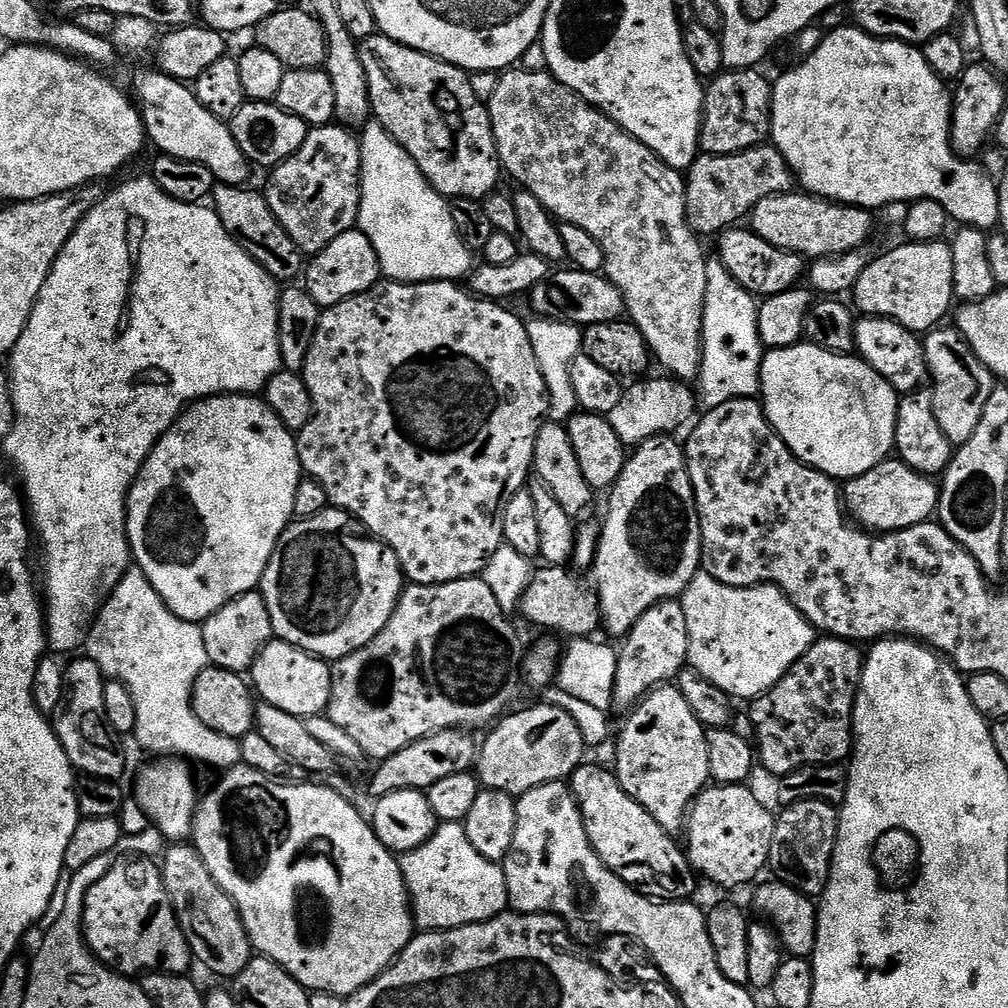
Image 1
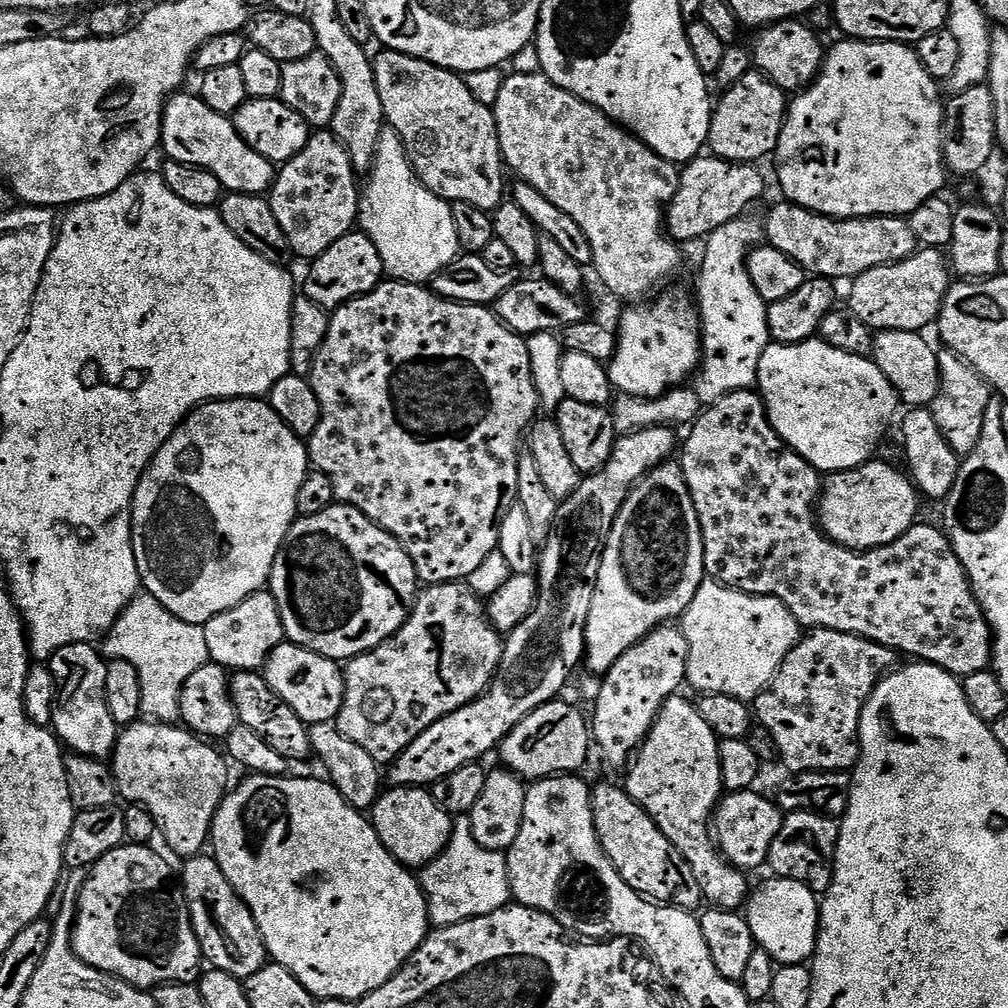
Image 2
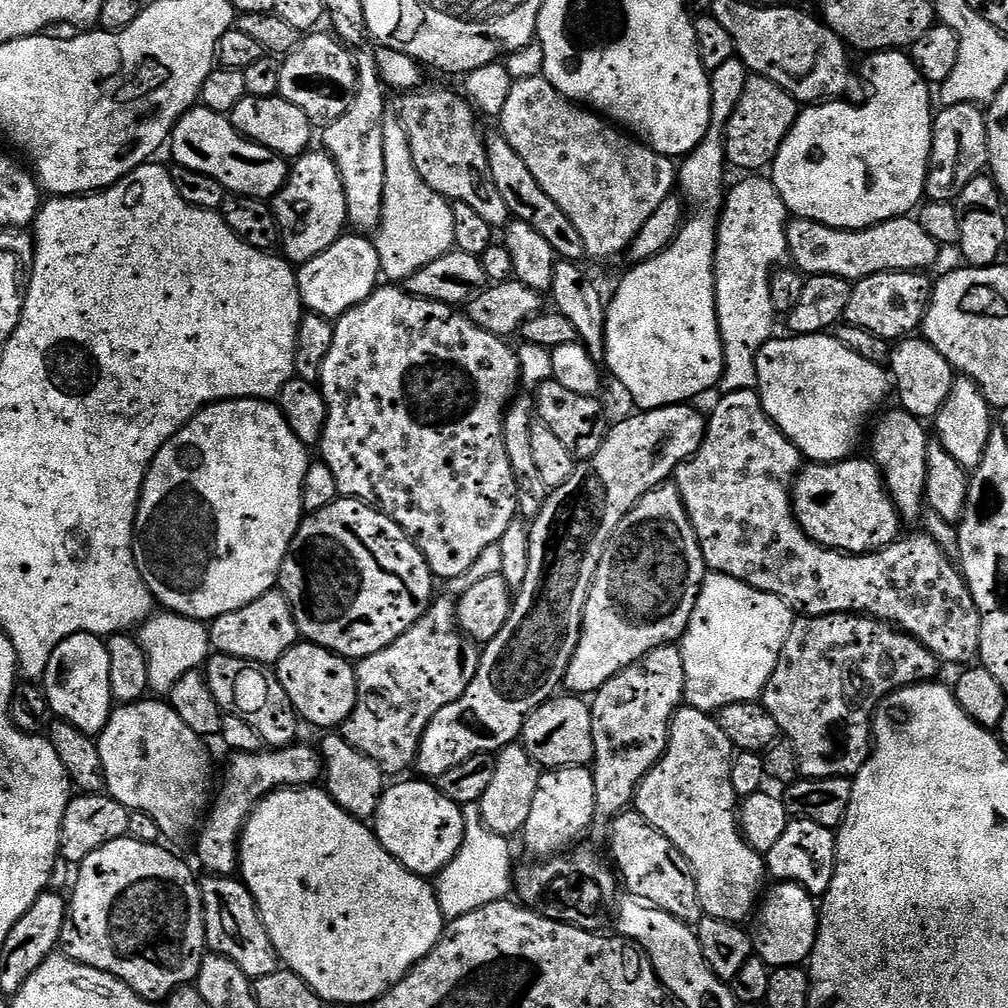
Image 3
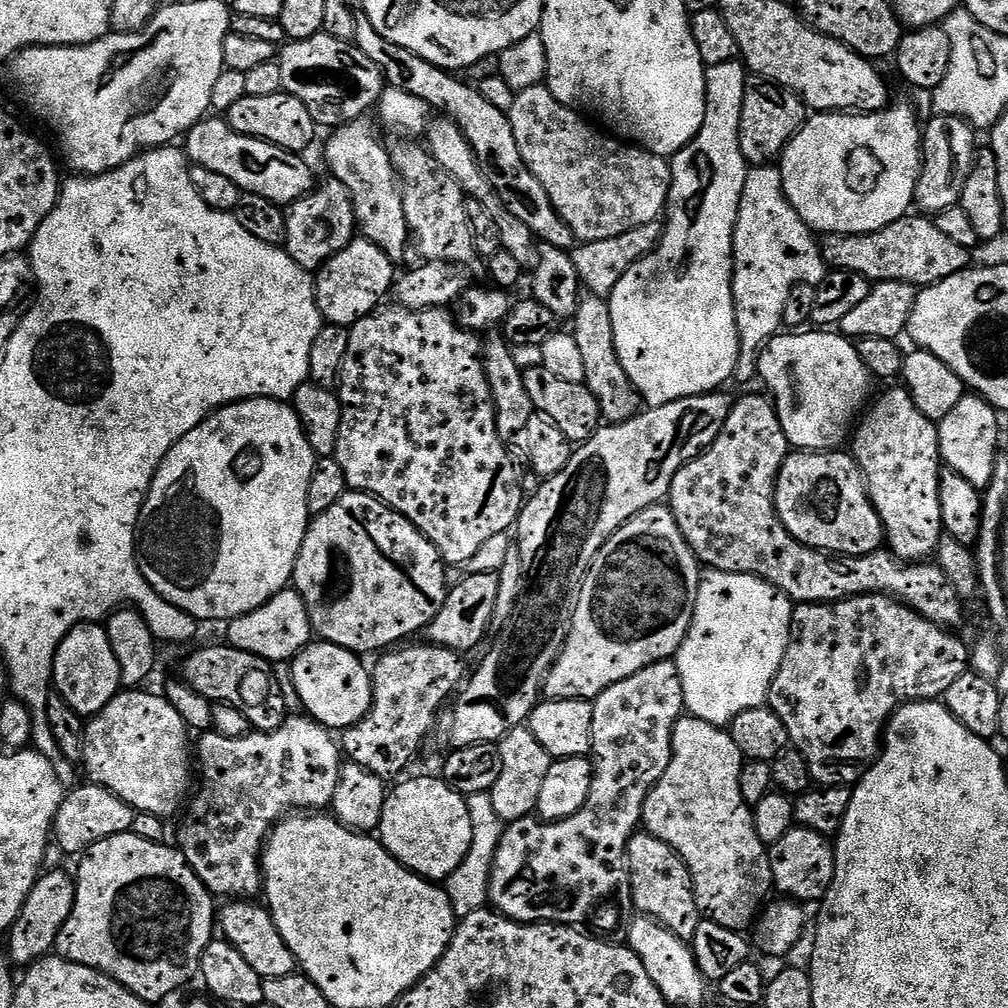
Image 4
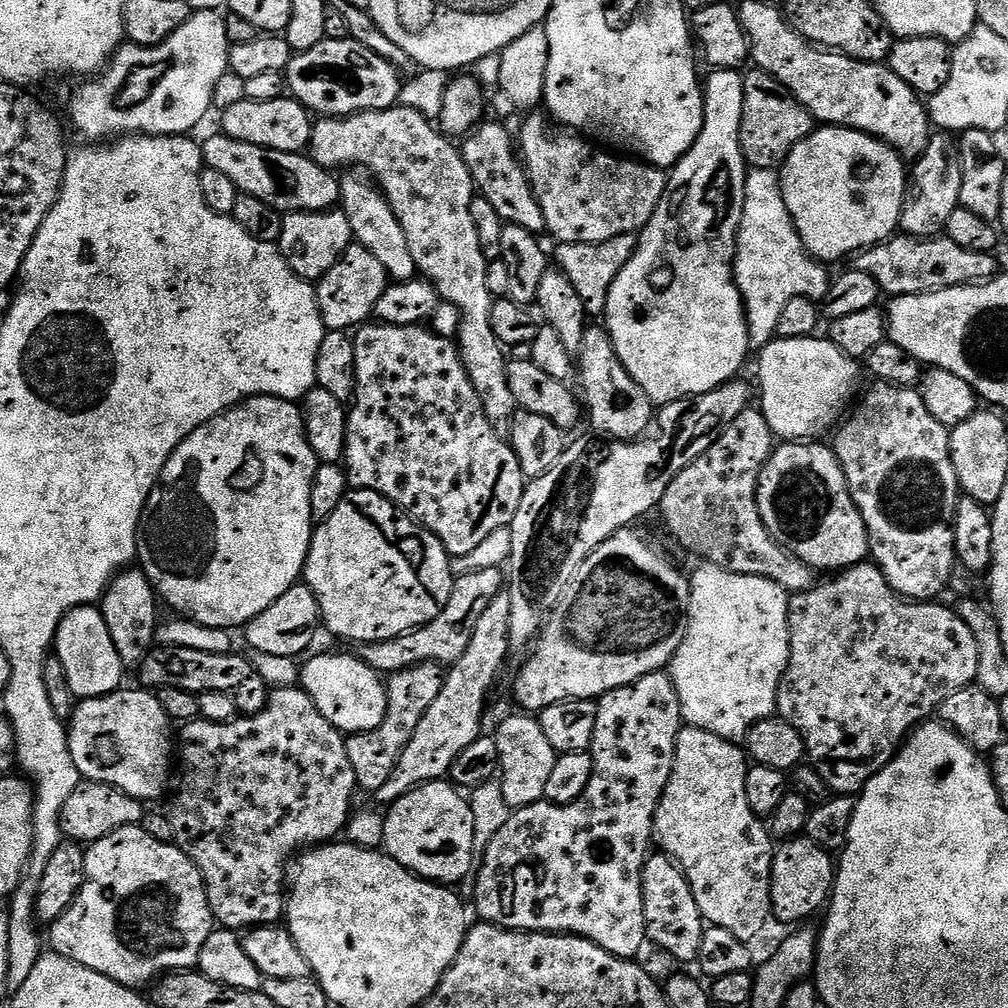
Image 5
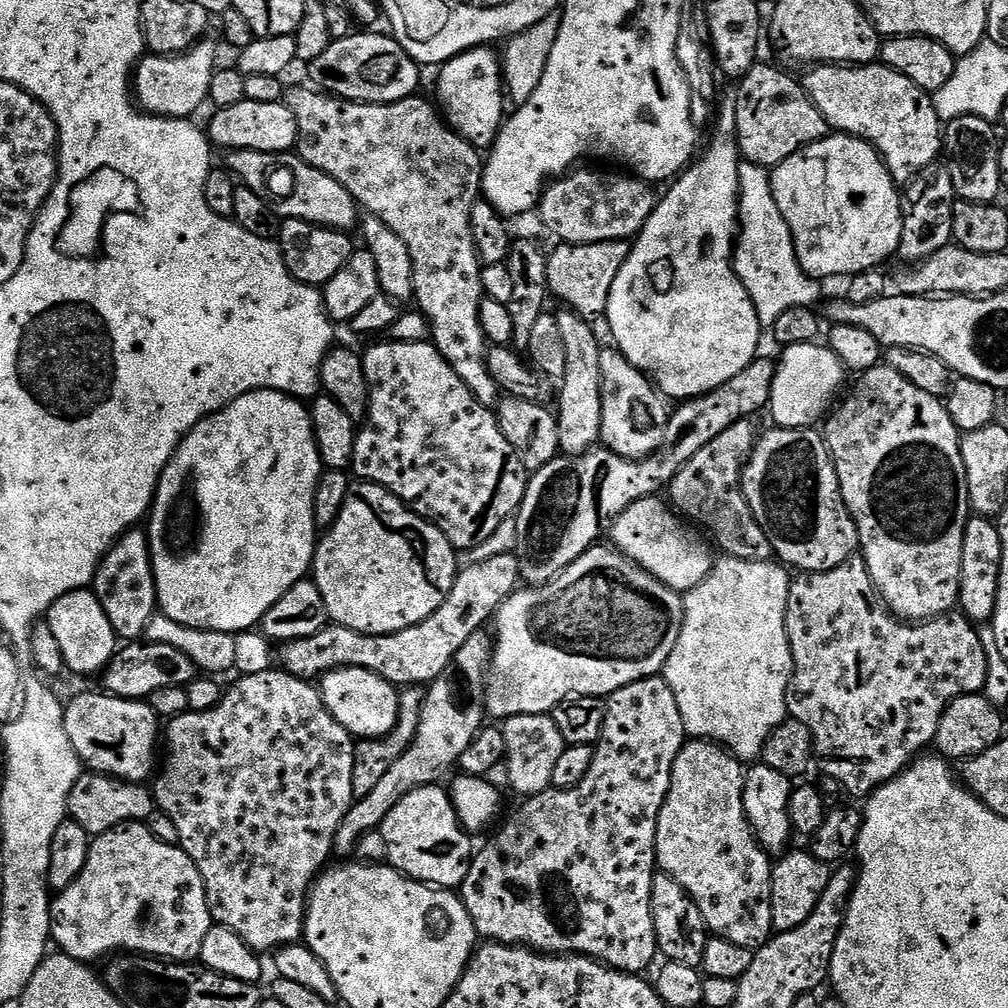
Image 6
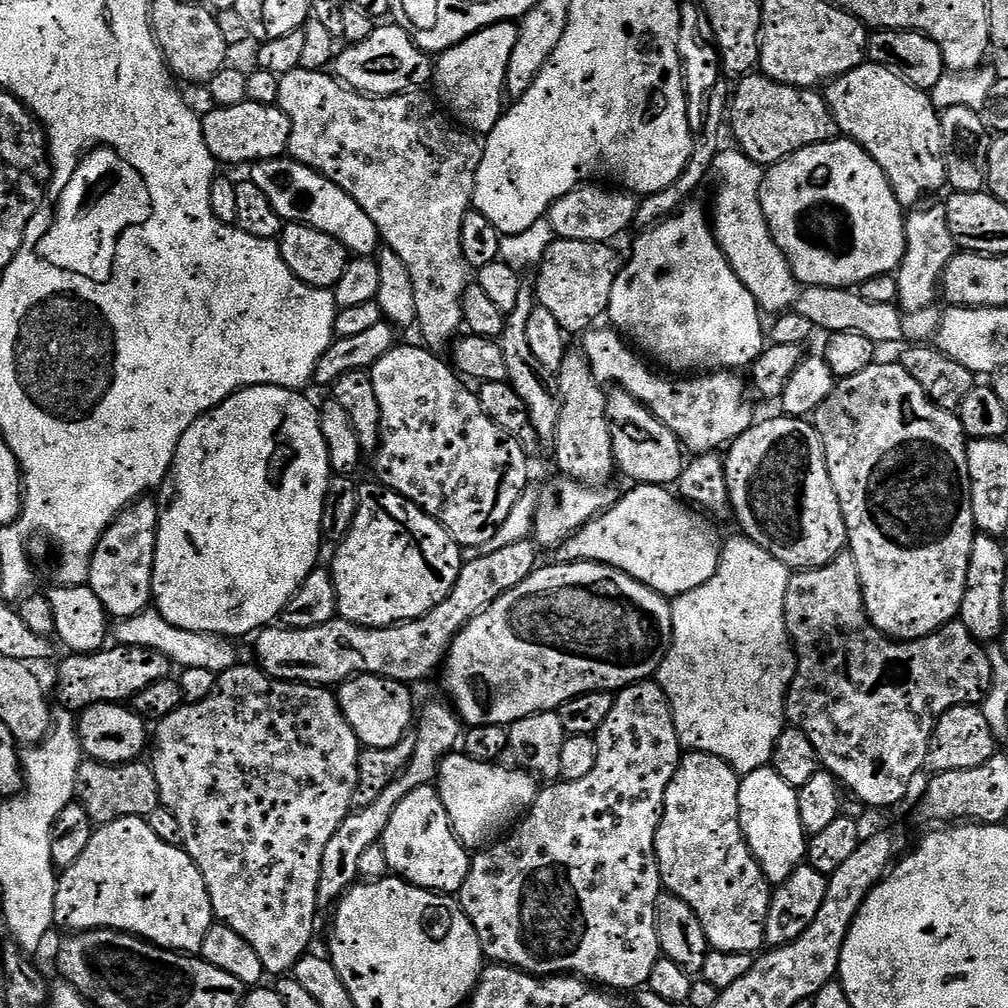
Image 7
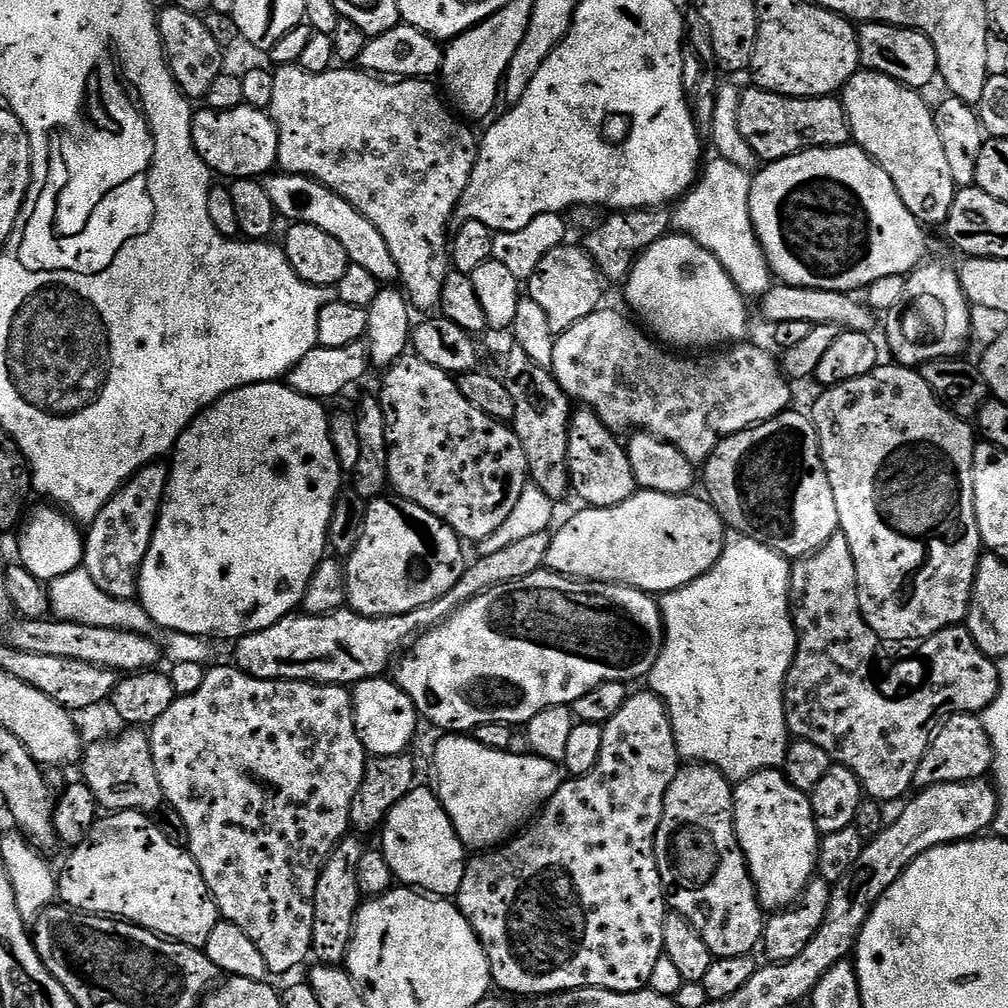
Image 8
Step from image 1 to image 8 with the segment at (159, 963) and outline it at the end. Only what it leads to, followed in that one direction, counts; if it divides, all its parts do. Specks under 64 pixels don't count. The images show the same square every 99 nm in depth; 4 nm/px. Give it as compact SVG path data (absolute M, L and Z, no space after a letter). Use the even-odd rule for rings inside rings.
M113 812L97 819L87 838L67 854L64 873L58 876L61 905L90 916L127 920L199 949L218 923L216 904L194 858L170 842L145 813Z

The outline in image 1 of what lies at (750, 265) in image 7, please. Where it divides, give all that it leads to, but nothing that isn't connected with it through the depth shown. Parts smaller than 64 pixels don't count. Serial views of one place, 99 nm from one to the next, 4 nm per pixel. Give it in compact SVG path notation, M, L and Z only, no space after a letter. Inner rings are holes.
M718 258L708 261L702 322L704 353L698 377L698 400L705 409L738 398L760 396L760 367L766 351L758 334L758 300L730 275Z

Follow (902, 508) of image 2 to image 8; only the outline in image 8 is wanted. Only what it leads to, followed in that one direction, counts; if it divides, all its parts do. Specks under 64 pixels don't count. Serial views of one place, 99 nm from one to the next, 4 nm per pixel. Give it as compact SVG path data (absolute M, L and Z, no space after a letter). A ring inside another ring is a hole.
M789 410L738 434L727 436L703 461L702 484L708 487L707 499L716 507L731 531L754 538L789 558L811 556L840 531L838 506L834 503L834 490L830 490L830 478L822 462L820 439L805 413L803 416L800 412Z

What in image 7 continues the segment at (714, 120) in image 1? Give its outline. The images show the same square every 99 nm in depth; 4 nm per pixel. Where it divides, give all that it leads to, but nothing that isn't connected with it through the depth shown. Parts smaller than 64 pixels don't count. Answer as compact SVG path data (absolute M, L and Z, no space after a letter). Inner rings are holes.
M763 74L739 77L735 84L736 93L733 91L730 96L730 132L732 128L735 147L745 152L755 164L771 166L798 150L837 139L836 119L819 91L779 84Z

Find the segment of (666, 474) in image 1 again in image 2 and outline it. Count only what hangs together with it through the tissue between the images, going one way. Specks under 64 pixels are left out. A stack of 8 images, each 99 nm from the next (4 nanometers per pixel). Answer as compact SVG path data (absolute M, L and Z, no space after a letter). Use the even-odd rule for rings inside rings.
M665 462L643 476L629 492L622 510L618 510L608 539L604 541L602 566L598 570L594 602L590 602L584 635L586 668L588 664L592 671L589 673L608 672L618 662L618 658L622 658L622 654L626 654L626 650L630 650L639 640L646 639L651 632L669 622L679 621L690 602L694 602L694 594L698 594L705 579L702 530L690 490L686 486L686 478L679 463Z

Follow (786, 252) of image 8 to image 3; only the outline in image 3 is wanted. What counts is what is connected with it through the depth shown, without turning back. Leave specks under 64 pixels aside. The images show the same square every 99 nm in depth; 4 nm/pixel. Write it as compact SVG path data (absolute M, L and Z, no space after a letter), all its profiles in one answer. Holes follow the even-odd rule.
M889 50L886 52L874 52L865 60L868 61L864 64L865 77L863 76L863 79L866 81L866 84L866 79L868 79L868 84L872 87L872 97L861 108L855 108L852 102L845 102L843 99L821 102L805 107L797 115L790 134L786 134L776 159L770 165L772 185L778 190L782 202L793 217L822 222L831 228L869 228L875 224L893 220L895 216L909 215L913 211L911 208L914 207L913 209L915 209L925 199L924 187L928 177L928 163L930 162L930 150L932 149L932 121L934 119L934 107L932 108L932 100L934 104L933 89L928 81L922 78L922 74L916 68L916 63L912 61L911 55L907 51Z

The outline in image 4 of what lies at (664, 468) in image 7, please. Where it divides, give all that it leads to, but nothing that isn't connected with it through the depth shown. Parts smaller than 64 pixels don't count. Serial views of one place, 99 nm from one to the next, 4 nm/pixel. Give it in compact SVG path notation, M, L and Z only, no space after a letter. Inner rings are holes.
M584 294L577 299L576 314L571 317L570 331L574 342L578 342L578 351L582 354L582 362L586 366L584 383L598 398L600 415L609 424L621 424L641 411L640 391L630 382L626 370L622 370L622 362L618 358L618 350L614 346L614 324L610 318L610 306L602 296Z

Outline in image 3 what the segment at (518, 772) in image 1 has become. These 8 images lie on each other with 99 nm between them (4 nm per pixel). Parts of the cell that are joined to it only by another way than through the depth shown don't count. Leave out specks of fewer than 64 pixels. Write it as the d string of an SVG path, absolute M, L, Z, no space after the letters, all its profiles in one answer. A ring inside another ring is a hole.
M560 694L548 700L541 708L528 715L522 733L522 743L530 758L544 770L591 765L596 751L589 701L576 694Z

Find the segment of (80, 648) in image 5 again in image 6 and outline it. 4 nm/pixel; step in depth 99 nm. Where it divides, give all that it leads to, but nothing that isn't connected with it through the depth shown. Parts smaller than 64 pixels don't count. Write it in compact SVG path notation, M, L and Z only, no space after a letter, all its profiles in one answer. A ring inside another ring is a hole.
M91 589L71 591L70 594L58 598L58 601L52 604L46 622L50 630L54 630L54 638L58 638L65 669L76 676L103 673L104 667L112 661L118 651L118 637L114 626L110 626L102 604Z

